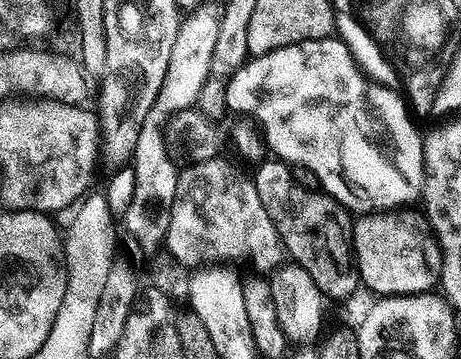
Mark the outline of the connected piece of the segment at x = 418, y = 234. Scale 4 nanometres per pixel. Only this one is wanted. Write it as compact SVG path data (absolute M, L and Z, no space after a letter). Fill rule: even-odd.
M414 209L378 211L371 215L359 216L351 224L350 238L354 266L361 284L373 291L373 296L423 295L437 286L440 277L440 248L426 222L425 216Z

